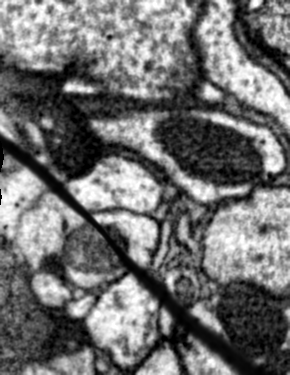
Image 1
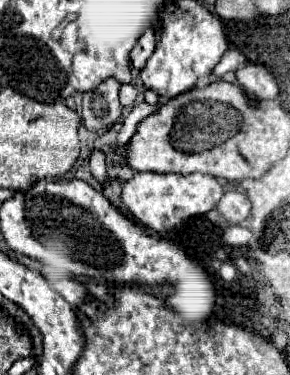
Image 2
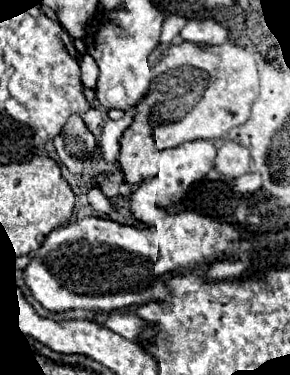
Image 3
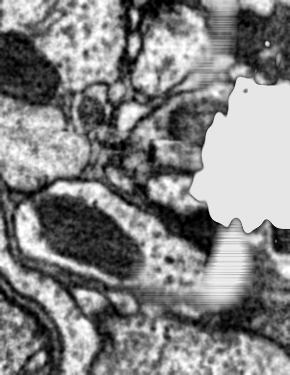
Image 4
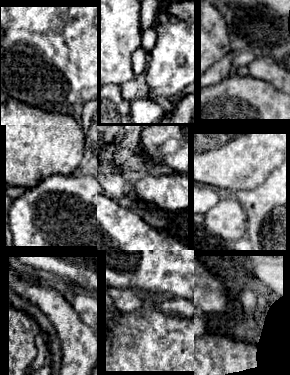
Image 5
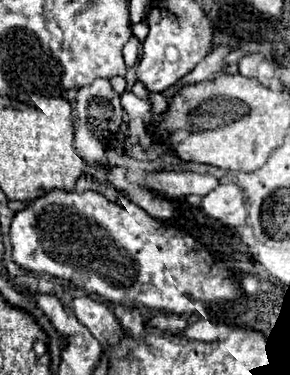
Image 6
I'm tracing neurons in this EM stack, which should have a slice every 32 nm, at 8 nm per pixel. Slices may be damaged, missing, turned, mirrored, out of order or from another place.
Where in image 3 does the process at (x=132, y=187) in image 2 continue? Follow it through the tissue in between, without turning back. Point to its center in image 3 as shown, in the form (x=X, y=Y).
(x=165, y=178)

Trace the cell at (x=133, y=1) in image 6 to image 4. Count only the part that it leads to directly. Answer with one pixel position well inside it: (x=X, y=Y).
(x=135, y=16)

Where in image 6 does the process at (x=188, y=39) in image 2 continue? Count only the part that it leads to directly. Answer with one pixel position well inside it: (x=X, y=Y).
(x=181, y=36)

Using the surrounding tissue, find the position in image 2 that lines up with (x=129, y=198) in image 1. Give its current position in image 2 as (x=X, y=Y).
(x=153, y=188)

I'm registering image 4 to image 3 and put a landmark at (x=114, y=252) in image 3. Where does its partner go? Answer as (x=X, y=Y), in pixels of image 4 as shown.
(x=104, y=224)

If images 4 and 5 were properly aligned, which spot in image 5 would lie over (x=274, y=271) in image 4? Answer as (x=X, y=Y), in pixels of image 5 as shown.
(x=256, y=275)

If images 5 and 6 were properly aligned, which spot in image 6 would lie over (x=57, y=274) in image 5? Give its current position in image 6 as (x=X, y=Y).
(x=54, y=276)

